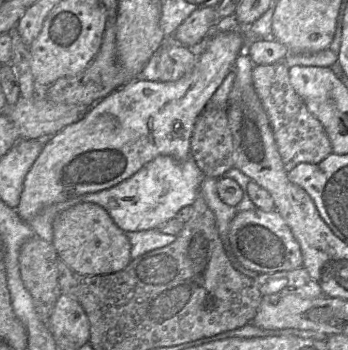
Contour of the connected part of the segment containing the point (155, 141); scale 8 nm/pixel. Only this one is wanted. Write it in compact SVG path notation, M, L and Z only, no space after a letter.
M234 19L213 34L205 50L198 56L193 70L173 82L135 79L114 90L92 107L78 122L52 135L27 173L16 211L29 223L46 207L75 197L111 188L128 179L148 162L160 155L184 161L190 156L190 138L198 116L226 75L234 69L235 61L245 47L243 29Z

